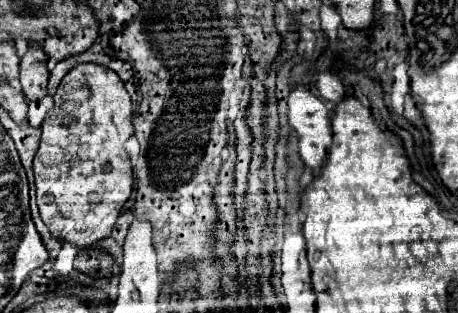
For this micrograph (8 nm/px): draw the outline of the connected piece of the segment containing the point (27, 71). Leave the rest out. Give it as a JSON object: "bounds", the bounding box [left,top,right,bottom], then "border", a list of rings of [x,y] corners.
{"bounds":[20,45,48,103],"border":[[[32,45],[28,47],[28,53],[24,55],[20,63],[20,85],[22,93],[28,103],[40,101],[48,95],[48,69],[46,69],[46,55],[40,51],[40,47]]]}

